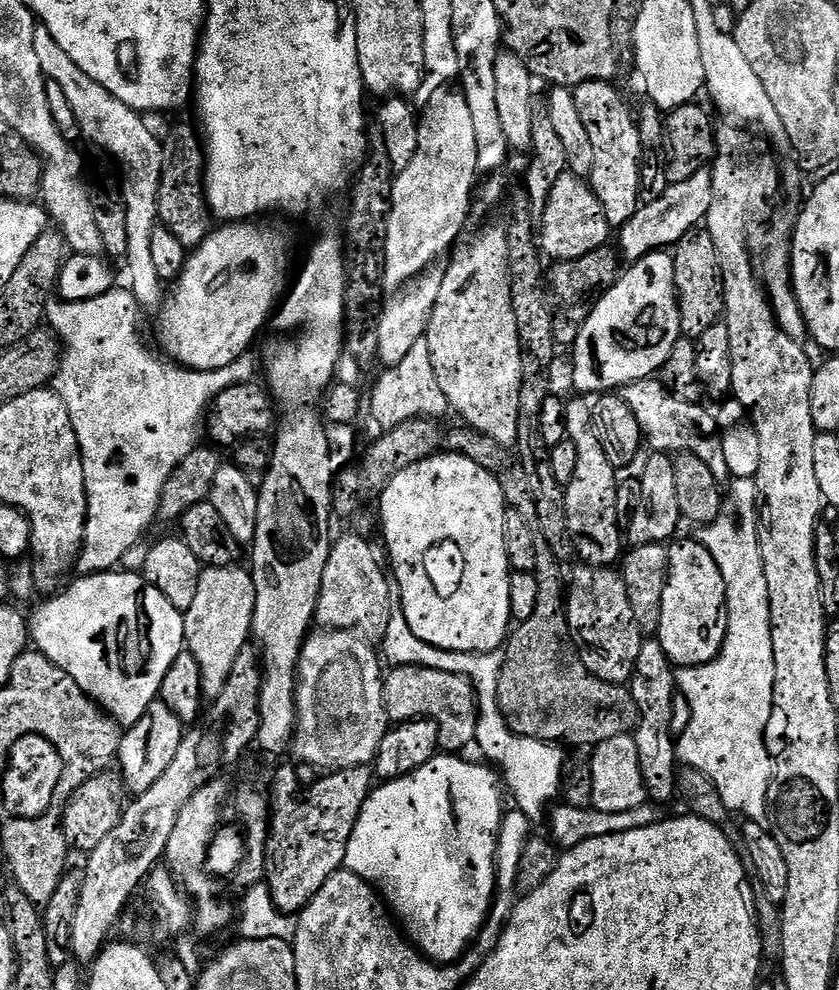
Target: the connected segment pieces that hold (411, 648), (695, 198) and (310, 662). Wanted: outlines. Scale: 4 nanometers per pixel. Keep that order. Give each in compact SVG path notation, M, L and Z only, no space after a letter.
M393 610L390 614L390 623L384 638L380 642L380 650L385 661L393 667L402 665L418 665L419 668L442 670L444 673L458 674L466 677L475 690L477 709L488 706L488 710L499 708L497 702L498 678L501 676L502 666L505 662L503 649L496 649L488 653L472 653L458 651L442 651L424 643L421 638L414 636L407 618L401 610Z
M703 170L693 177L666 188L656 200L639 207L639 211L627 225L619 229L618 252L625 261L635 262L650 252L674 246L690 229L703 223L713 204L713 180L711 171Z
M324 630L319 634L321 636L309 635L304 640L303 648L300 651L299 667L296 673L294 751L296 750L298 759L305 760L308 764L317 764L318 767L324 768L320 770L323 770L325 773L342 772L346 768L362 766L363 764L371 765L379 754L380 743L390 729L390 721L383 702L385 673L383 671L380 672L380 664L382 665L381 657L378 655L377 649L367 639L357 635L355 631Z

